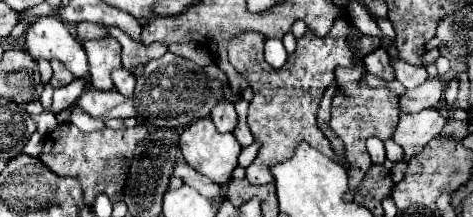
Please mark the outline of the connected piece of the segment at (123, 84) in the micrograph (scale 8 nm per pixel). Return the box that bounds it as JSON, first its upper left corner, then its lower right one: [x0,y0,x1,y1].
[114,69,136,97]

